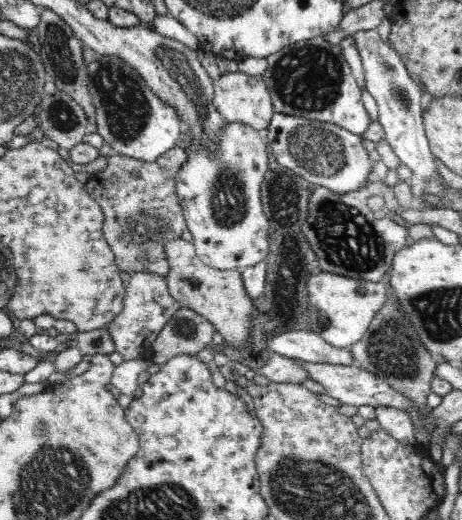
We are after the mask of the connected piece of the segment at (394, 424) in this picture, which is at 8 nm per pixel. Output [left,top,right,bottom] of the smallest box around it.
[375,407,420,448]

